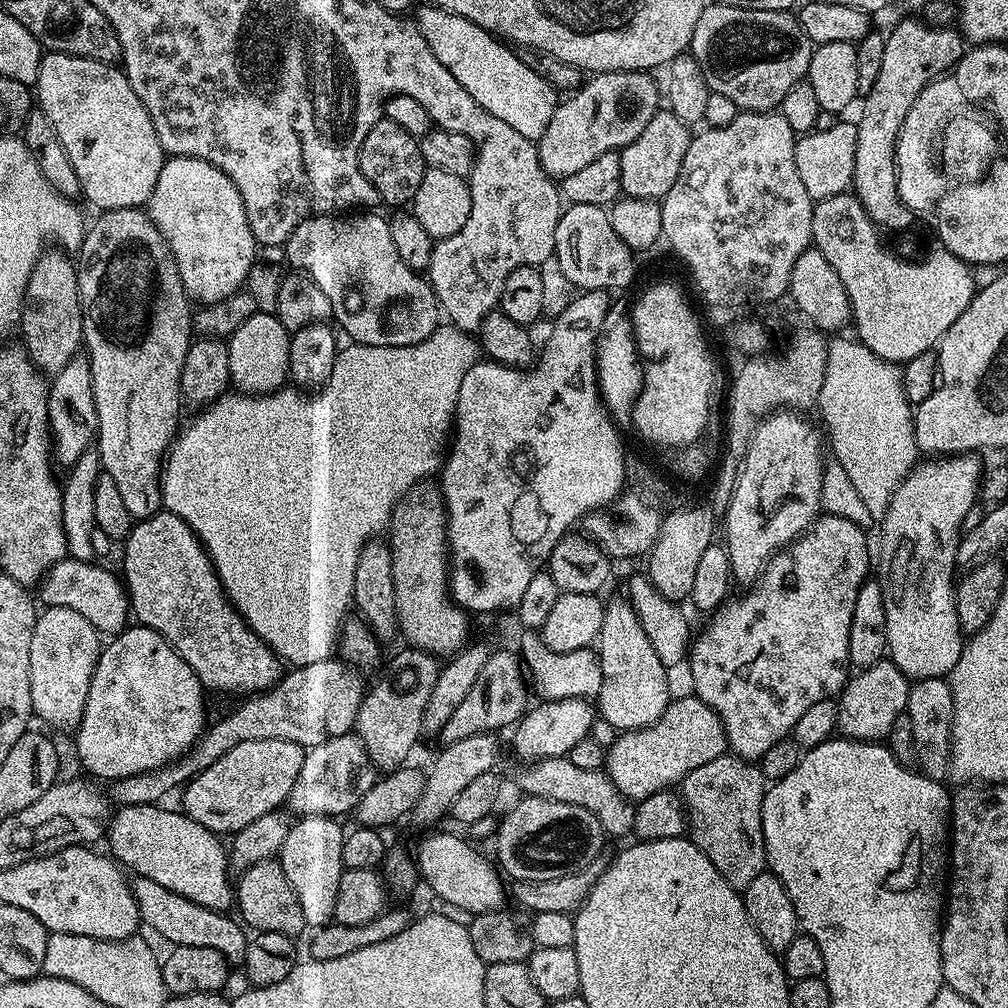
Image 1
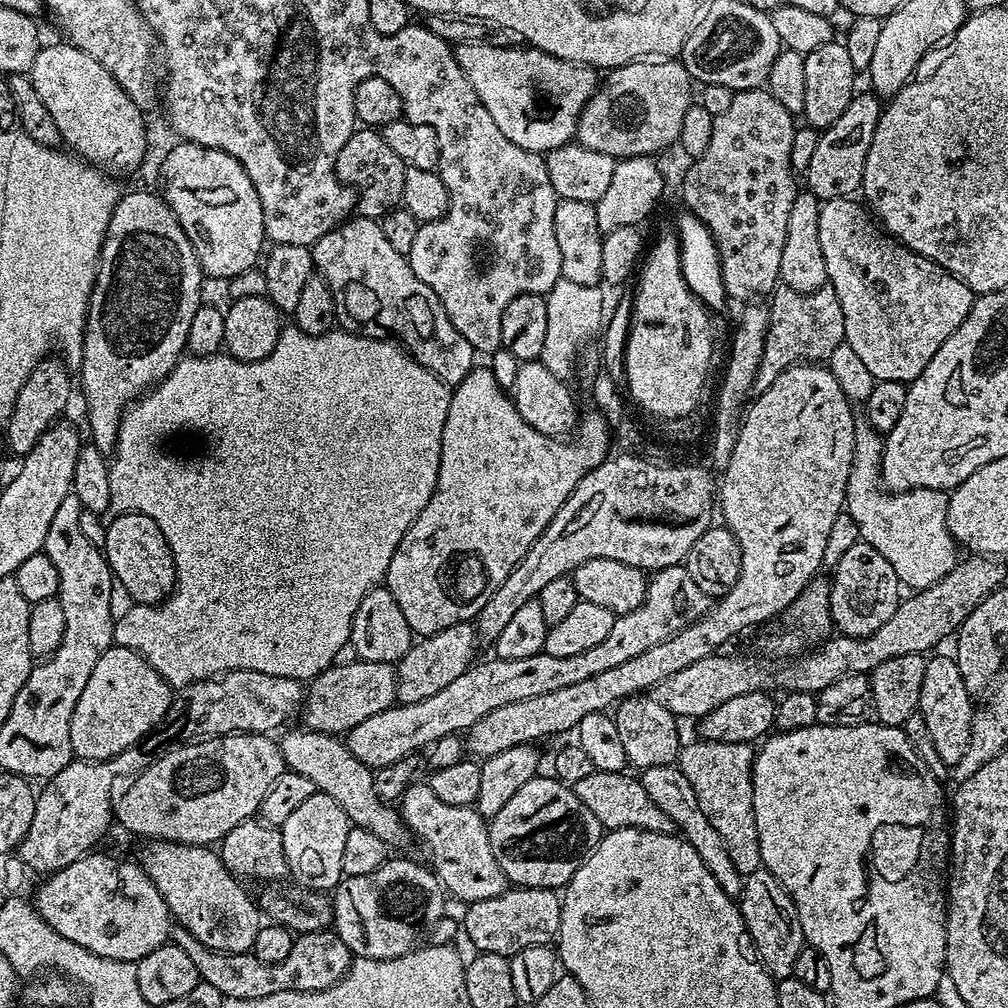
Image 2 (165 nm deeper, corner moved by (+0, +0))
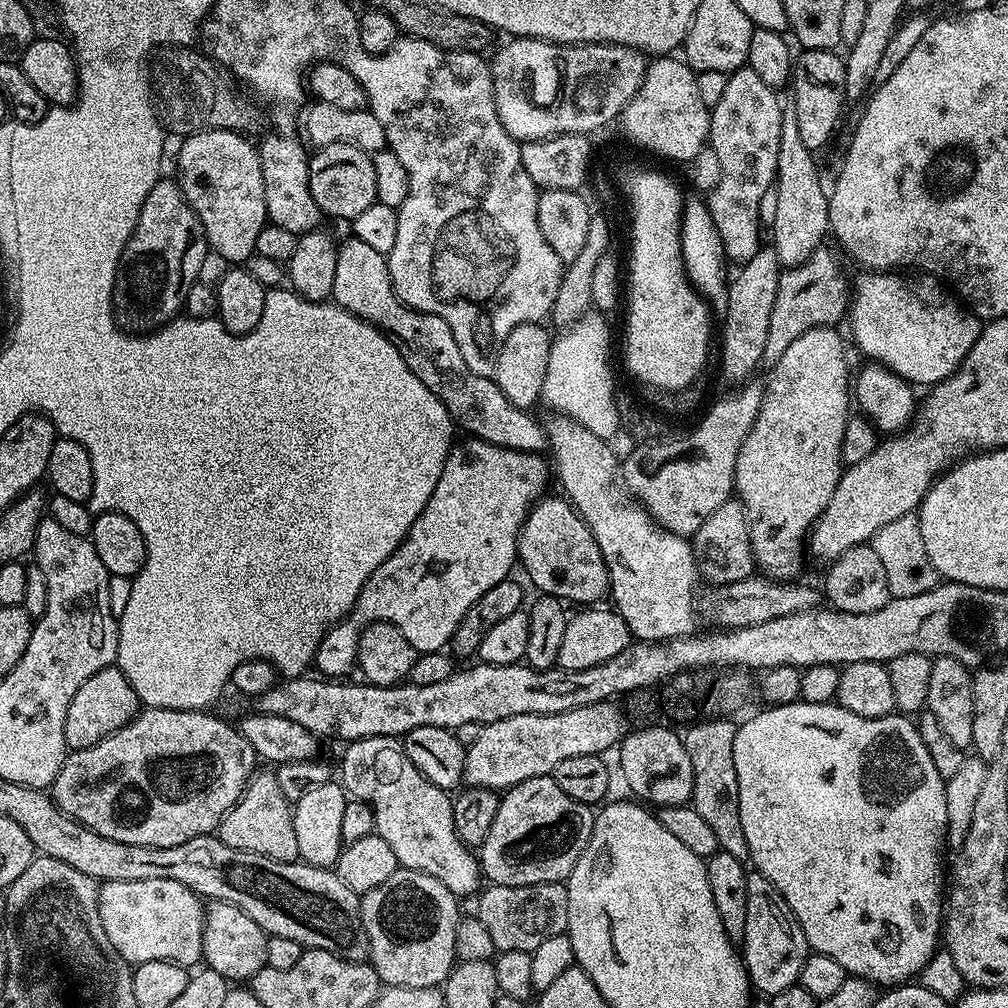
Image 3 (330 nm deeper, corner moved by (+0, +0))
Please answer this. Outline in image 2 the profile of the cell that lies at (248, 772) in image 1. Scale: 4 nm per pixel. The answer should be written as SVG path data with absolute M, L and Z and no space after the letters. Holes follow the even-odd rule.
M237 734L209 736L195 742L184 742L165 756L157 755L146 770L131 781L124 793L119 793L114 804L114 816L128 832L153 840L172 840L176 844L212 846L223 840L234 826L253 819L260 811L262 798L278 782L286 770L280 745L268 734Z

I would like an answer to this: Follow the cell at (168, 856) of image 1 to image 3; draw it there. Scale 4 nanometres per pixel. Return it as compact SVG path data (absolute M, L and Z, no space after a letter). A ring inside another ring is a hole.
M225 900L207 901L204 910L204 933L202 934L204 954L202 960L207 967L218 970L218 974L222 974L222 978L226 978L229 982L251 981L252 976L258 974L258 970L262 970L266 966L266 942L268 937L268 933L260 929L258 922L254 922L254 918L250 918L250 914L243 912L237 904L231 904Z

